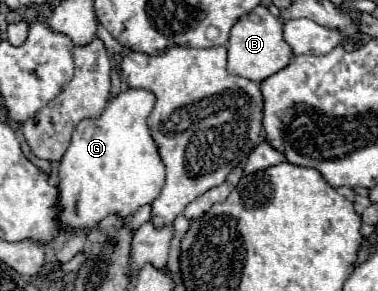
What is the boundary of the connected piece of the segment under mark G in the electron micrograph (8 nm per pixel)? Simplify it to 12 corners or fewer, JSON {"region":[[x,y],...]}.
{"region":[[127,89],[77,125],[57,227],[93,231],[153,203],[155,95]]}

